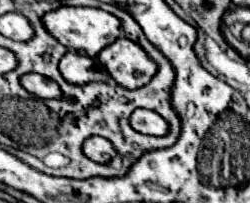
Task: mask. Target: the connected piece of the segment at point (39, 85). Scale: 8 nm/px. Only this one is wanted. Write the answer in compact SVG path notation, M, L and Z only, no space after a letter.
M27 73L27 75L21 75L19 77L19 83L33 95L41 97L41 99L57 99L61 97L61 91L59 91L59 85L43 75L37 75L37 73Z

